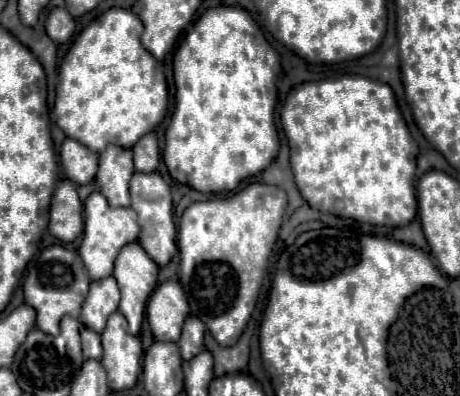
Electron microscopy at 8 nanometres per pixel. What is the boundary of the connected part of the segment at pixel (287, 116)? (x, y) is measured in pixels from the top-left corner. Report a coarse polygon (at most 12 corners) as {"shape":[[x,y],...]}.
{"shape":[[301,83],[281,125],[311,207],[417,215],[417,143],[389,85]]}

